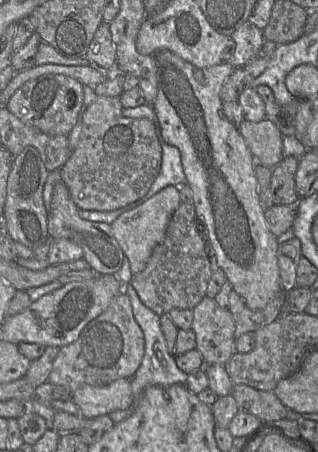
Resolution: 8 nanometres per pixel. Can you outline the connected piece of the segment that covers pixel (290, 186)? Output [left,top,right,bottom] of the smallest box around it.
[271,156,299,204]

